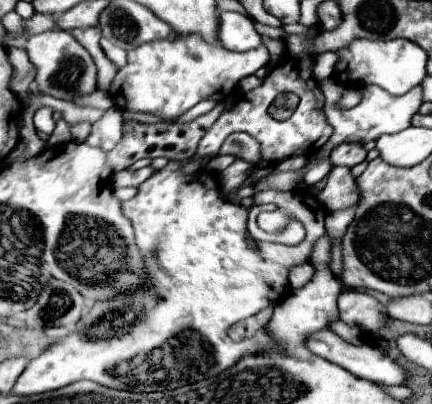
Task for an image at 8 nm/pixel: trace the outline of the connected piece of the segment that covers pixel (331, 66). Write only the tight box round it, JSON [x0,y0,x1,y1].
[313,52,339,81]

